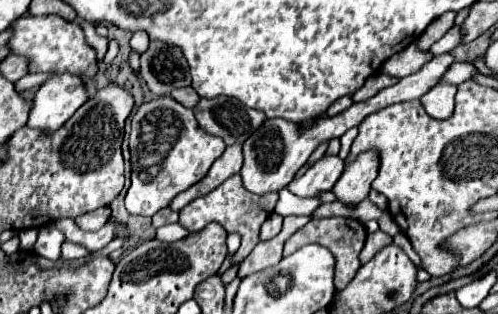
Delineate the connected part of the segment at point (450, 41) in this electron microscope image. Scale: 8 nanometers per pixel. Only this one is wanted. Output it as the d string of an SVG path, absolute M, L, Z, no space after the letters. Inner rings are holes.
M452 27L440 41L436 41L430 47L430 53L436 57L436 55L442 55L442 53L450 53L458 45L460 45L460 33L458 33L458 27Z

